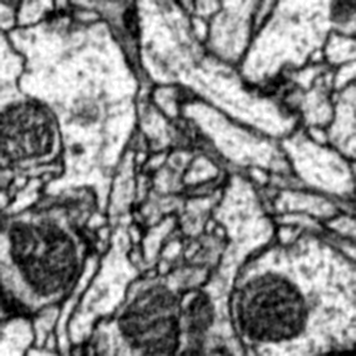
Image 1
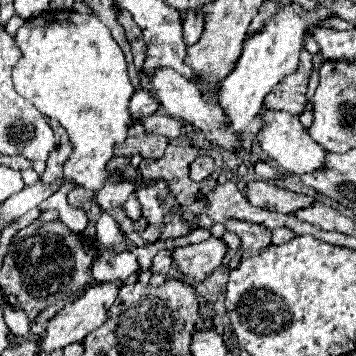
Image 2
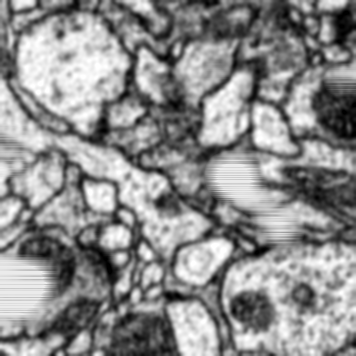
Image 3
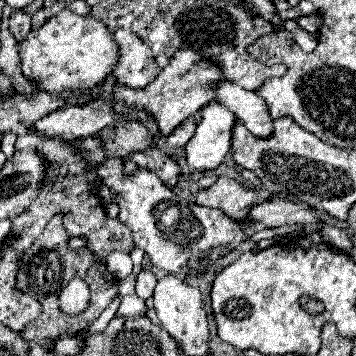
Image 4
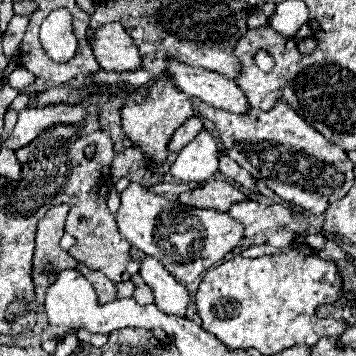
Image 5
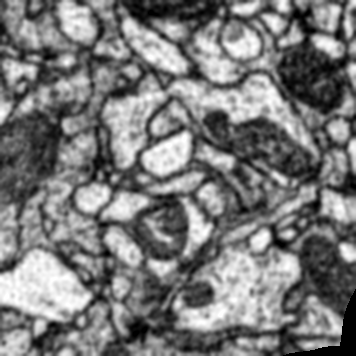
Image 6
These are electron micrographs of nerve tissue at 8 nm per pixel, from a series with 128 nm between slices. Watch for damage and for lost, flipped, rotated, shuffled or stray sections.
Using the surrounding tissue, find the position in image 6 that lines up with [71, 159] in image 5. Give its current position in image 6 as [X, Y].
[53, 142]

